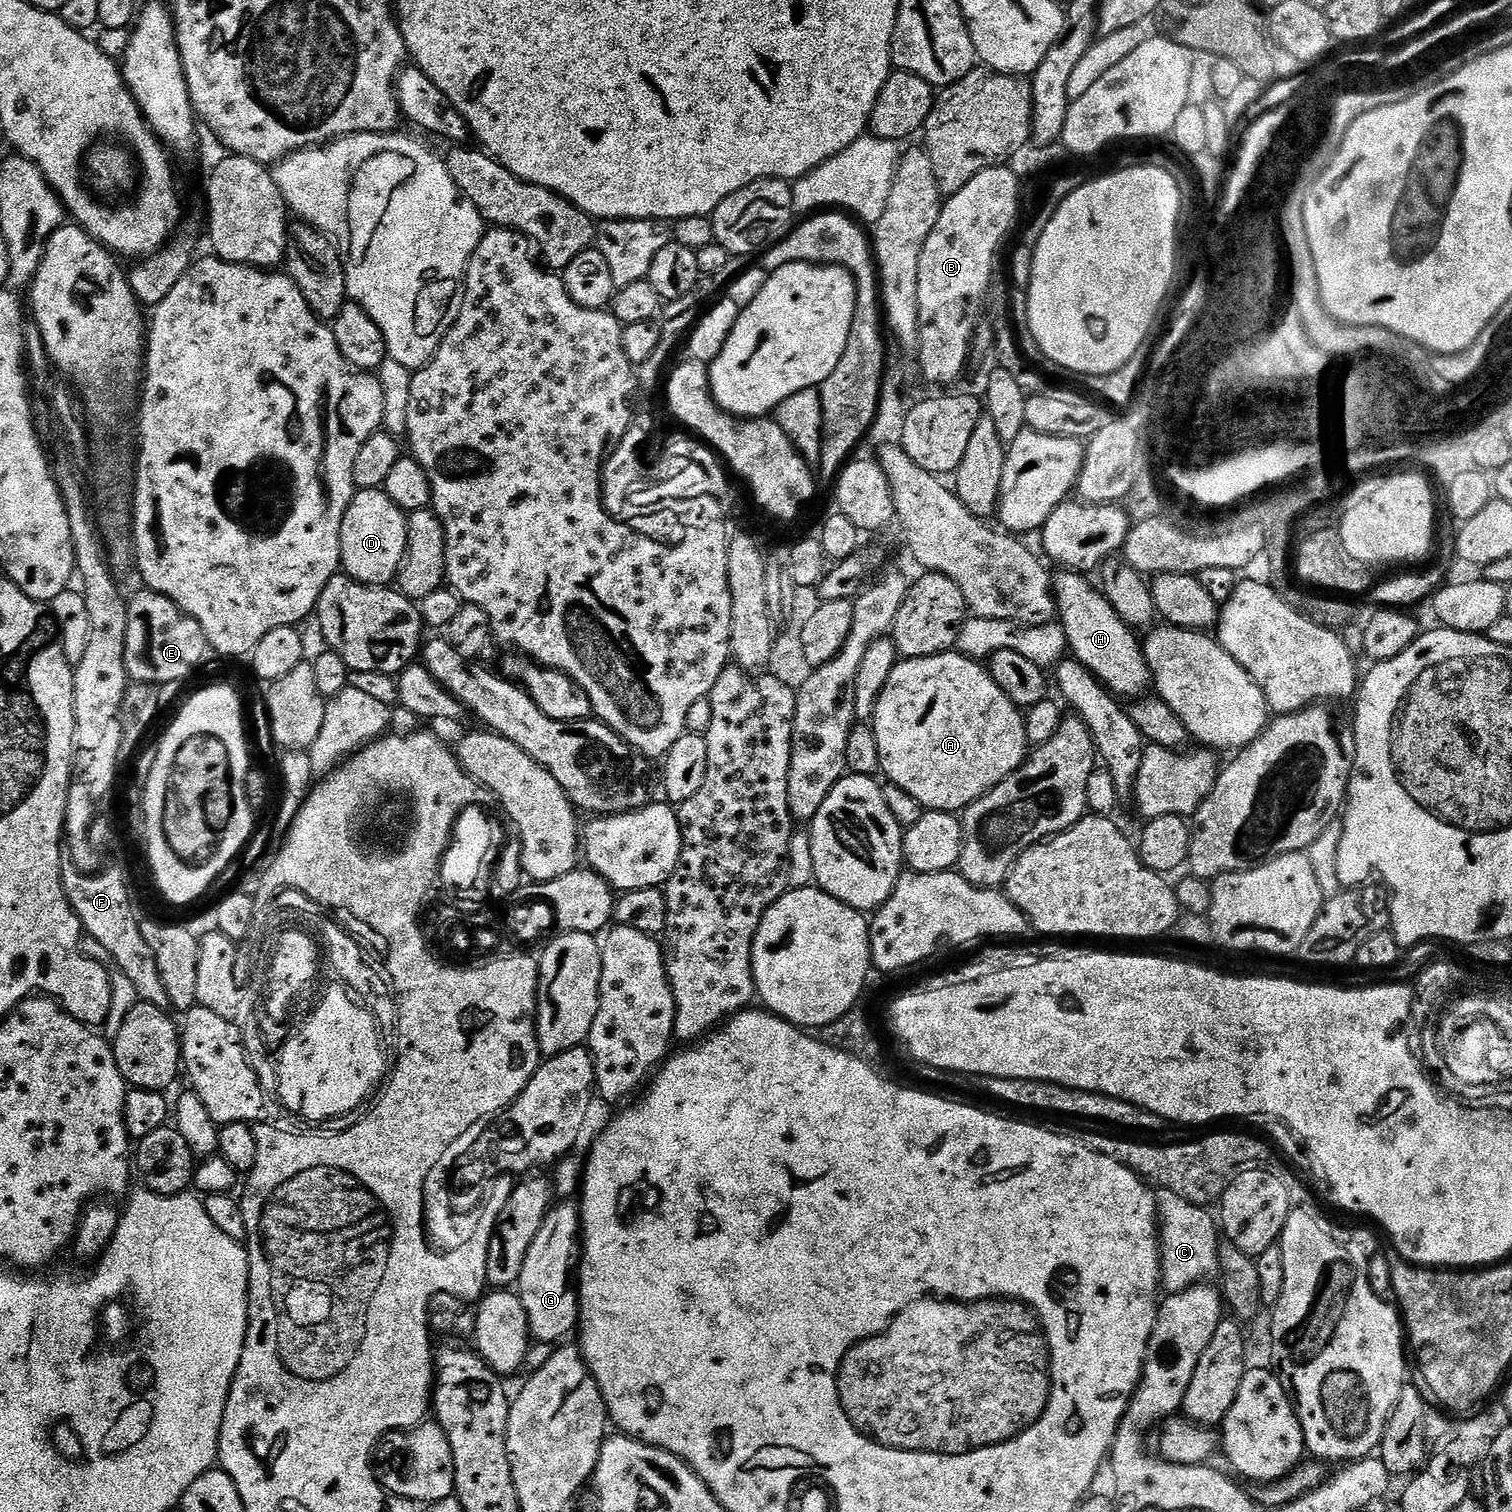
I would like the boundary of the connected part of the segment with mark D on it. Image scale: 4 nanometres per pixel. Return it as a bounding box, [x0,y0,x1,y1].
[340,489,408,585]

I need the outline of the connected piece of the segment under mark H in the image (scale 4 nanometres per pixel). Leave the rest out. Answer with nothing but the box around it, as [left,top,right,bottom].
[1054,570,1150,697]

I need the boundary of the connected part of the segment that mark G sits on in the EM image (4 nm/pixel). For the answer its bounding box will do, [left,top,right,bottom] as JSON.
[518,1202,581,1344]

